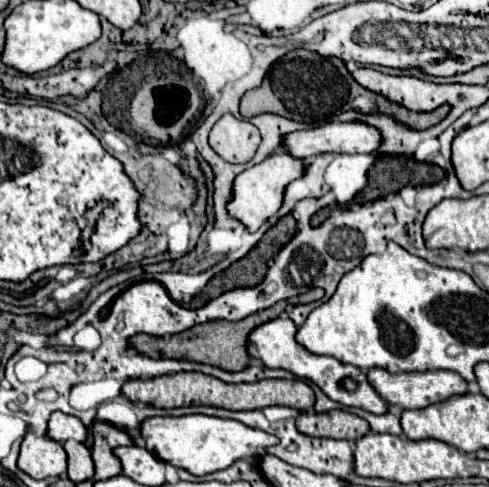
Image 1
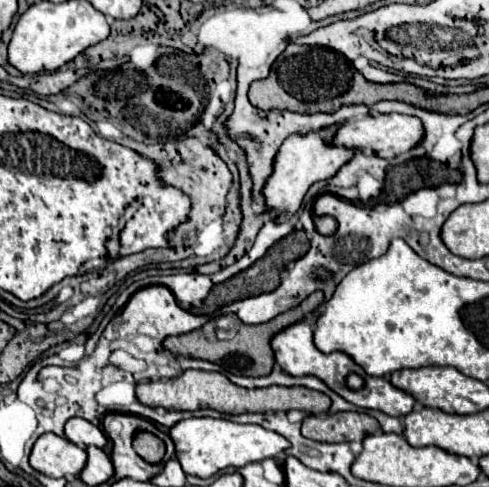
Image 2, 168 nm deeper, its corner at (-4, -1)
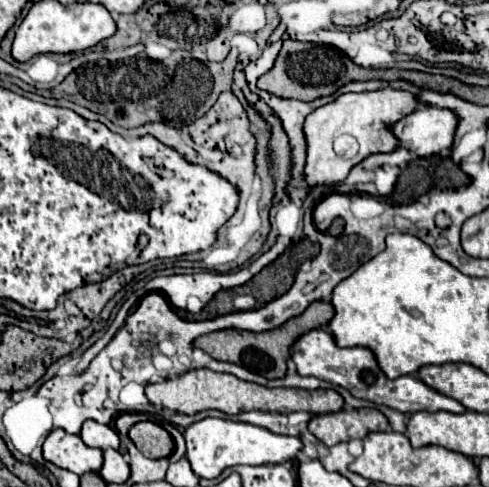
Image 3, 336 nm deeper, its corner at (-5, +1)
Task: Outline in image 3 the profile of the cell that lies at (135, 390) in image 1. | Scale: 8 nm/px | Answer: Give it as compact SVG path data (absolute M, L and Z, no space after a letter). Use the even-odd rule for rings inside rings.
M192 369L186 371L186 375L178 379L166 379L164 383L152 383L146 385L146 397L152 405L162 405L166 409L184 413L184 415L194 415L204 409L218 409L226 415L236 415L242 411L272 411L272 413L292 413L292 411L306 411L312 415L320 413L336 413L344 407L344 399L338 391L334 389L316 389L316 391L306 391L306 389L268 389L256 383L248 383L238 379L236 375L228 373L216 373L210 369Z

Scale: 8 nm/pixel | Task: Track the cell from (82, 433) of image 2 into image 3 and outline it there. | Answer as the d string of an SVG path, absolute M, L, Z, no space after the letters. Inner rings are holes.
M86 421L80 437L88 447L98 447L98 449L108 449L108 447L118 449L120 447L118 433L110 425L102 425L96 421Z

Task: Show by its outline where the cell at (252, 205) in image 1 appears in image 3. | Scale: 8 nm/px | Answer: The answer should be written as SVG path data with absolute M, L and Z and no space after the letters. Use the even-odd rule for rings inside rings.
M382 87L364 93L344 93L328 105L318 107L306 117L304 133L308 141L308 163L306 181L310 185L340 183L346 179L350 169L374 153L392 153L398 147L396 135L390 127L400 121L406 113L414 111L420 99L402 89Z

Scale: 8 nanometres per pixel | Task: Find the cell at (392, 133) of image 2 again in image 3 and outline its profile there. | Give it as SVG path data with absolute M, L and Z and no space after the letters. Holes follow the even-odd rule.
M422 105L418 111L406 115L392 127L402 147L420 157L452 149L456 129L458 129L456 113L434 105Z

